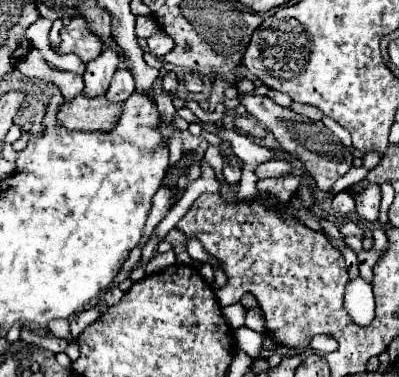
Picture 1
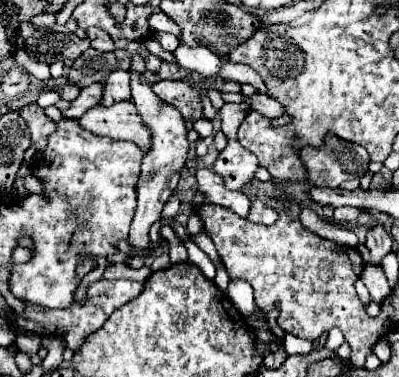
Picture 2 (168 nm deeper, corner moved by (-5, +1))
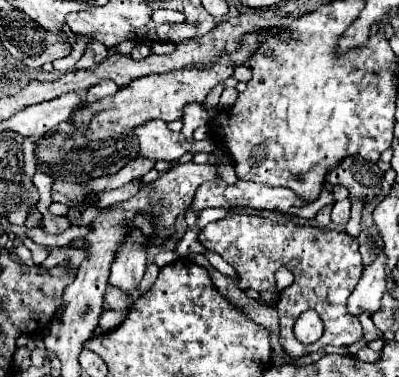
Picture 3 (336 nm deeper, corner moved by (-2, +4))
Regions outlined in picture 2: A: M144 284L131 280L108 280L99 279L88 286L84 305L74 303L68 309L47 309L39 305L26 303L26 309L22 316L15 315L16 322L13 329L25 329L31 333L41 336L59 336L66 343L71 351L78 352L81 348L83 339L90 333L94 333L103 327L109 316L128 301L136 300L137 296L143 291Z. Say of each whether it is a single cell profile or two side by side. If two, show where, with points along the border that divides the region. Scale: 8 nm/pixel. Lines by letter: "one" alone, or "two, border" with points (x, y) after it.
A: one

